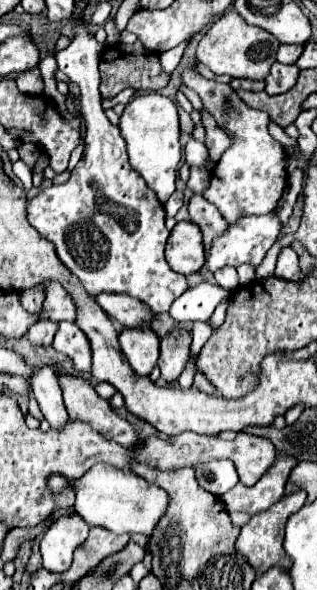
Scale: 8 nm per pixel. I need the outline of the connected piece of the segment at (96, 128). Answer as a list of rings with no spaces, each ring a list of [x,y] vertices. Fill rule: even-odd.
[[[75,20],[73,40],[65,50],[57,54],[57,64],[59,70],[65,72],[71,78],[71,82],[75,82],[81,88],[79,112],[87,124],[85,152],[65,184],[51,184],[27,200],[27,220],[33,228],[37,228],[37,232],[43,238],[47,238],[55,246],[59,260],[81,280],[81,284],[91,296],[97,296],[99,292],[129,294],[141,300],[143,304],[147,304],[153,316],[159,316],[169,312],[173,300],[187,290],[187,278],[183,274],[173,272],[163,254],[165,242],[169,238],[163,204],[159,202],[157,194],[149,186],[145,186],[141,174],[131,168],[127,158],[125,138],[121,136],[121,130],[117,126],[111,126],[111,122],[107,120],[101,108],[101,94],[99,94],[101,52],[103,52],[103,44],[95,40],[93,32],[87,30],[87,24],[83,20]]]

